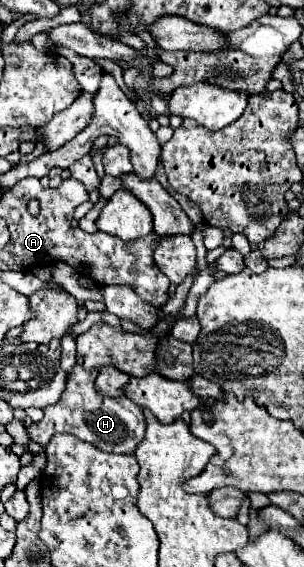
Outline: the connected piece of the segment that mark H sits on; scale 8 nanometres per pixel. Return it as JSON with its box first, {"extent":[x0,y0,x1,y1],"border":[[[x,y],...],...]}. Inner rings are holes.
{"extent":[27,367,145,453],"border":[[[73,367],[67,375],[67,385],[61,399],[55,405],[45,407],[45,417],[39,423],[27,427],[31,441],[45,447],[55,433],[71,433],[81,441],[87,441],[95,447],[101,447],[107,453],[133,453],[139,441],[145,435],[145,417],[143,409],[129,401],[125,395],[109,399],[95,391],[97,371],[85,371],[83,367]]]}

